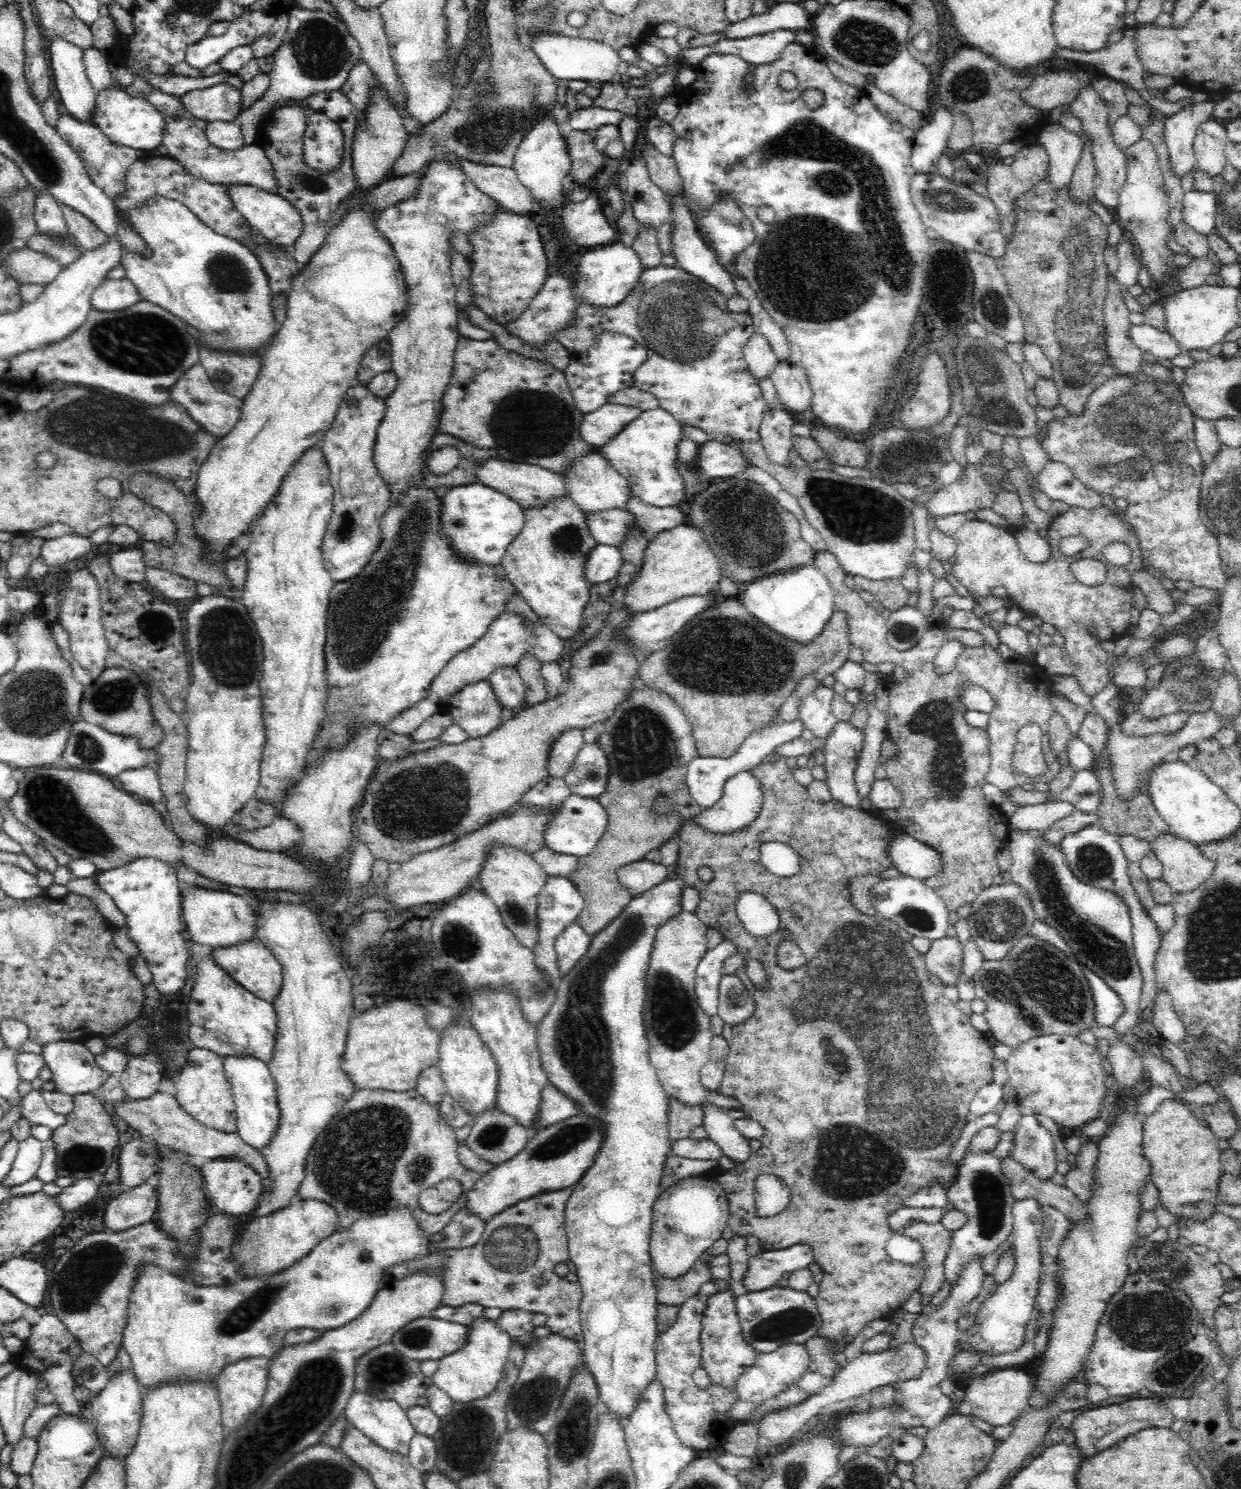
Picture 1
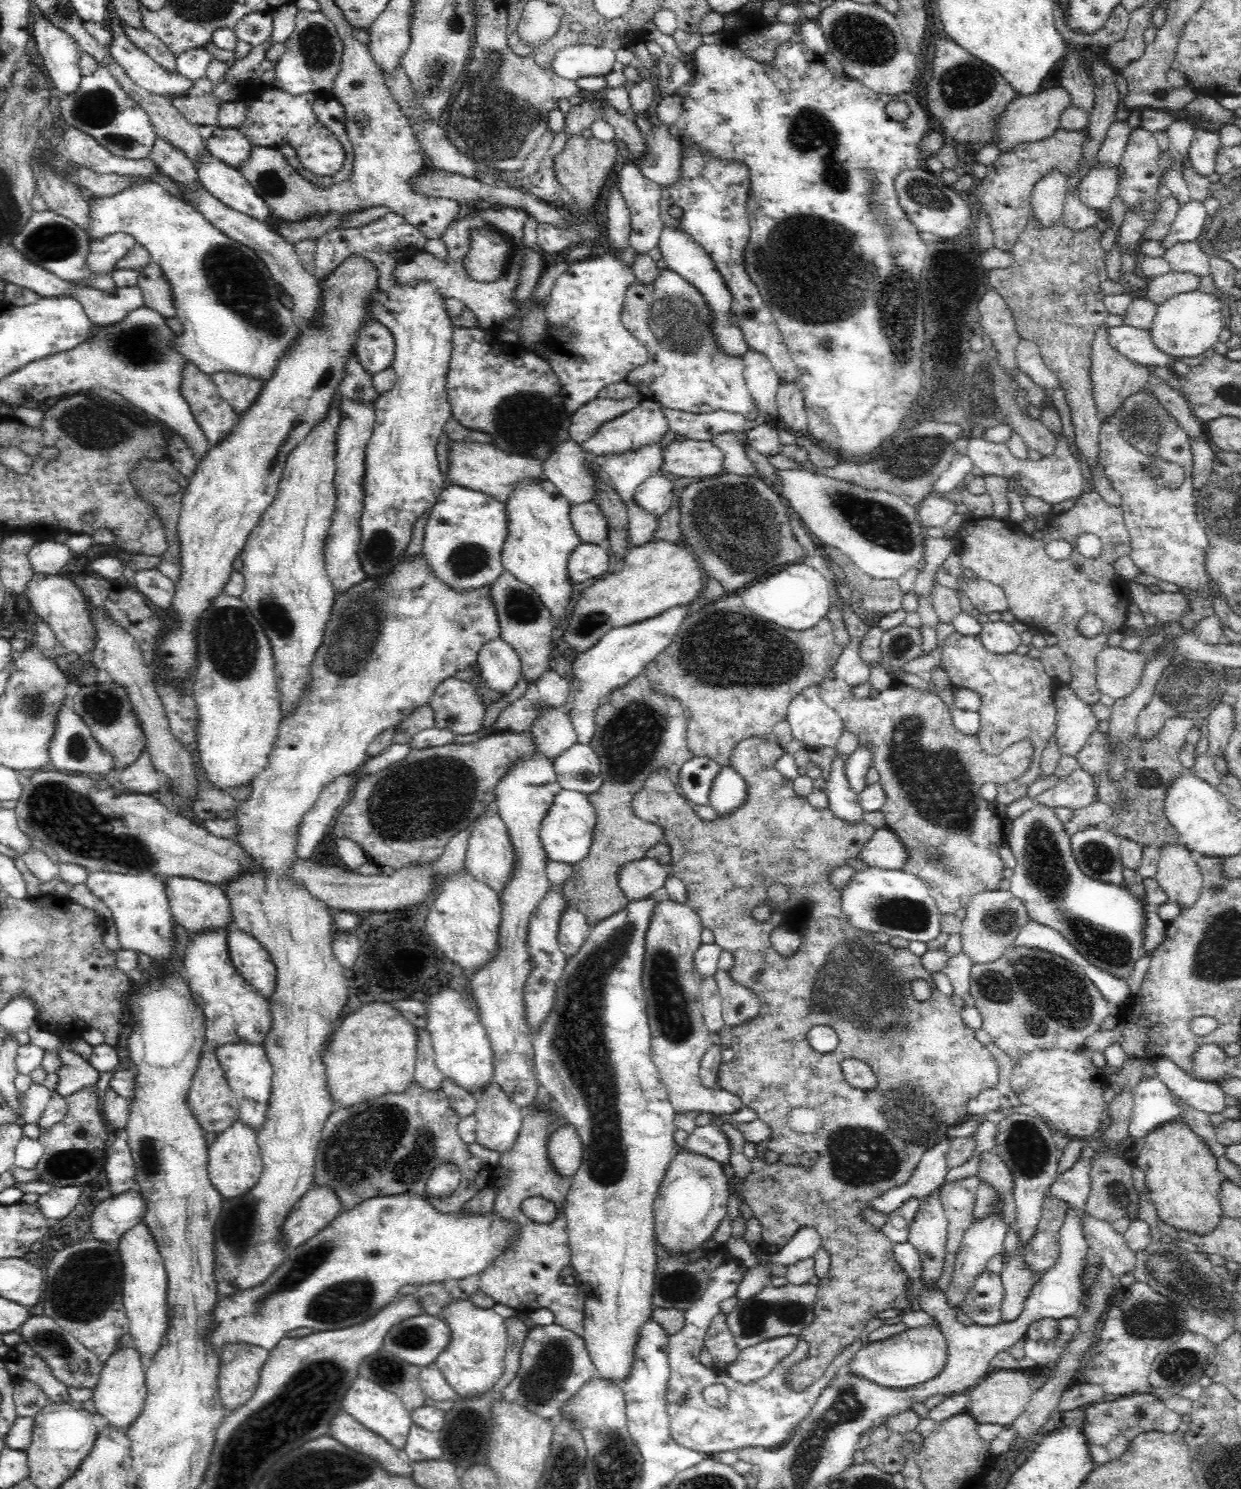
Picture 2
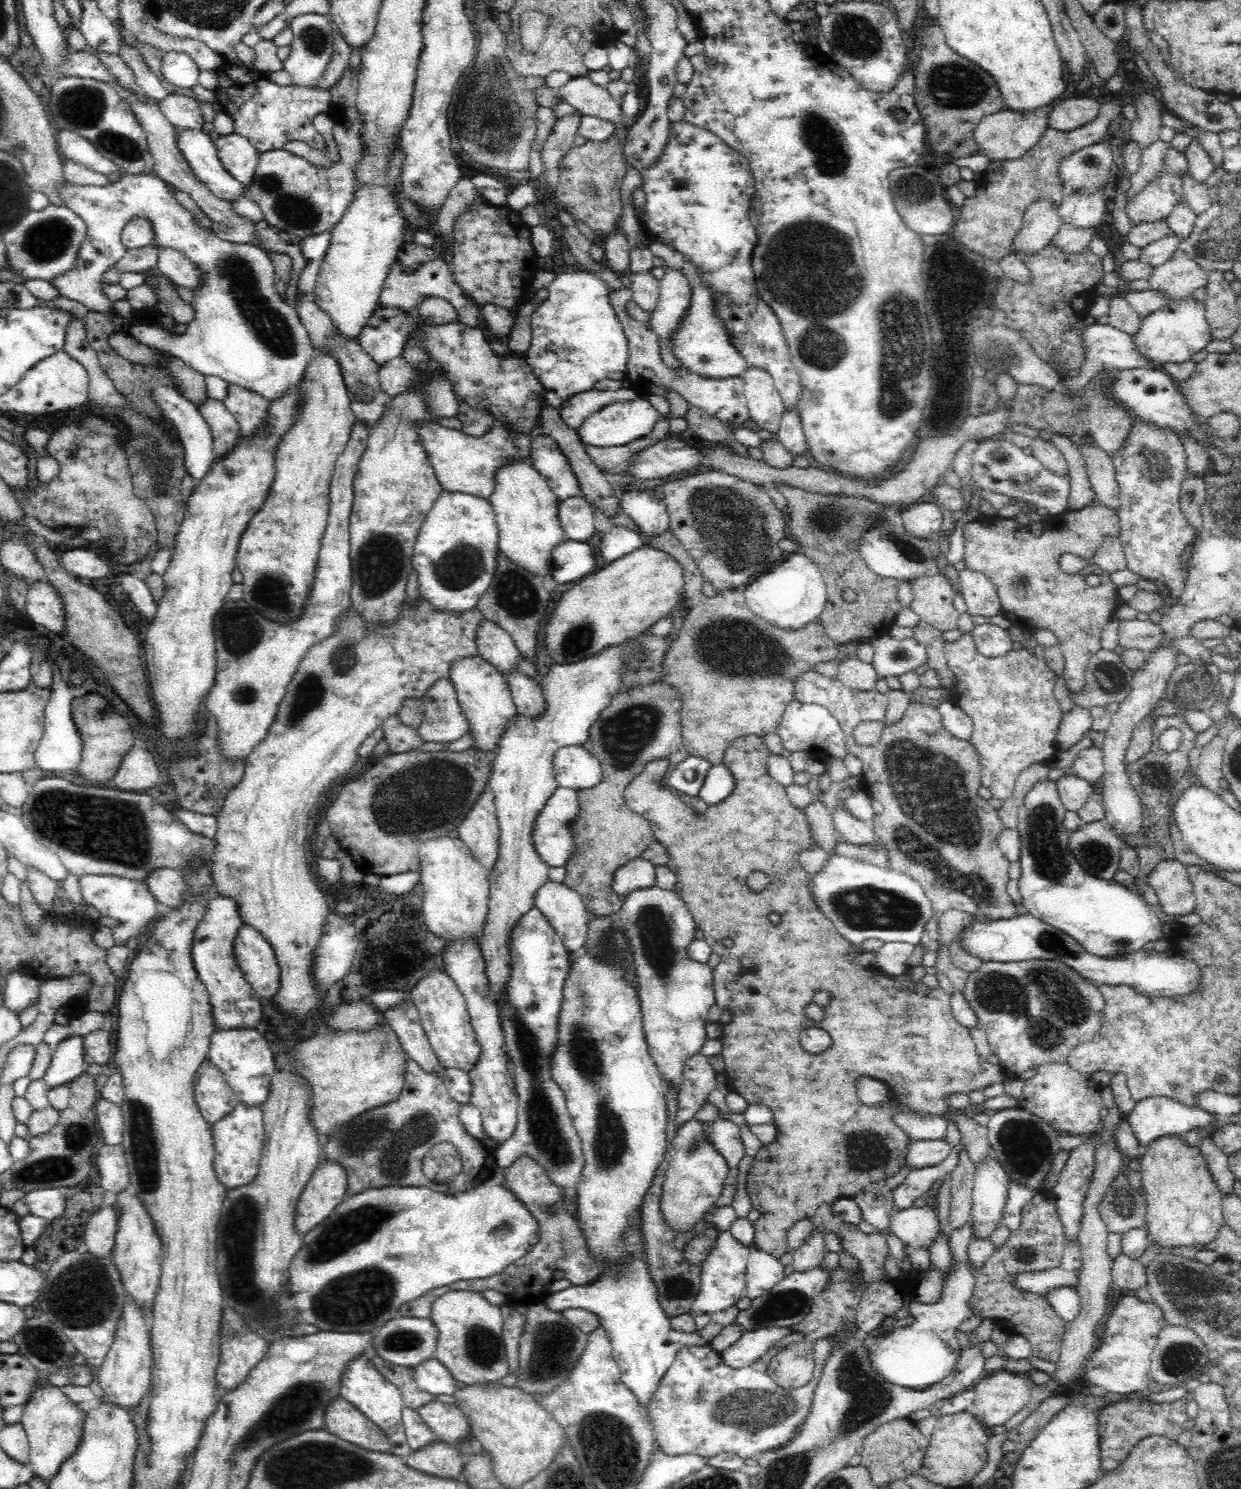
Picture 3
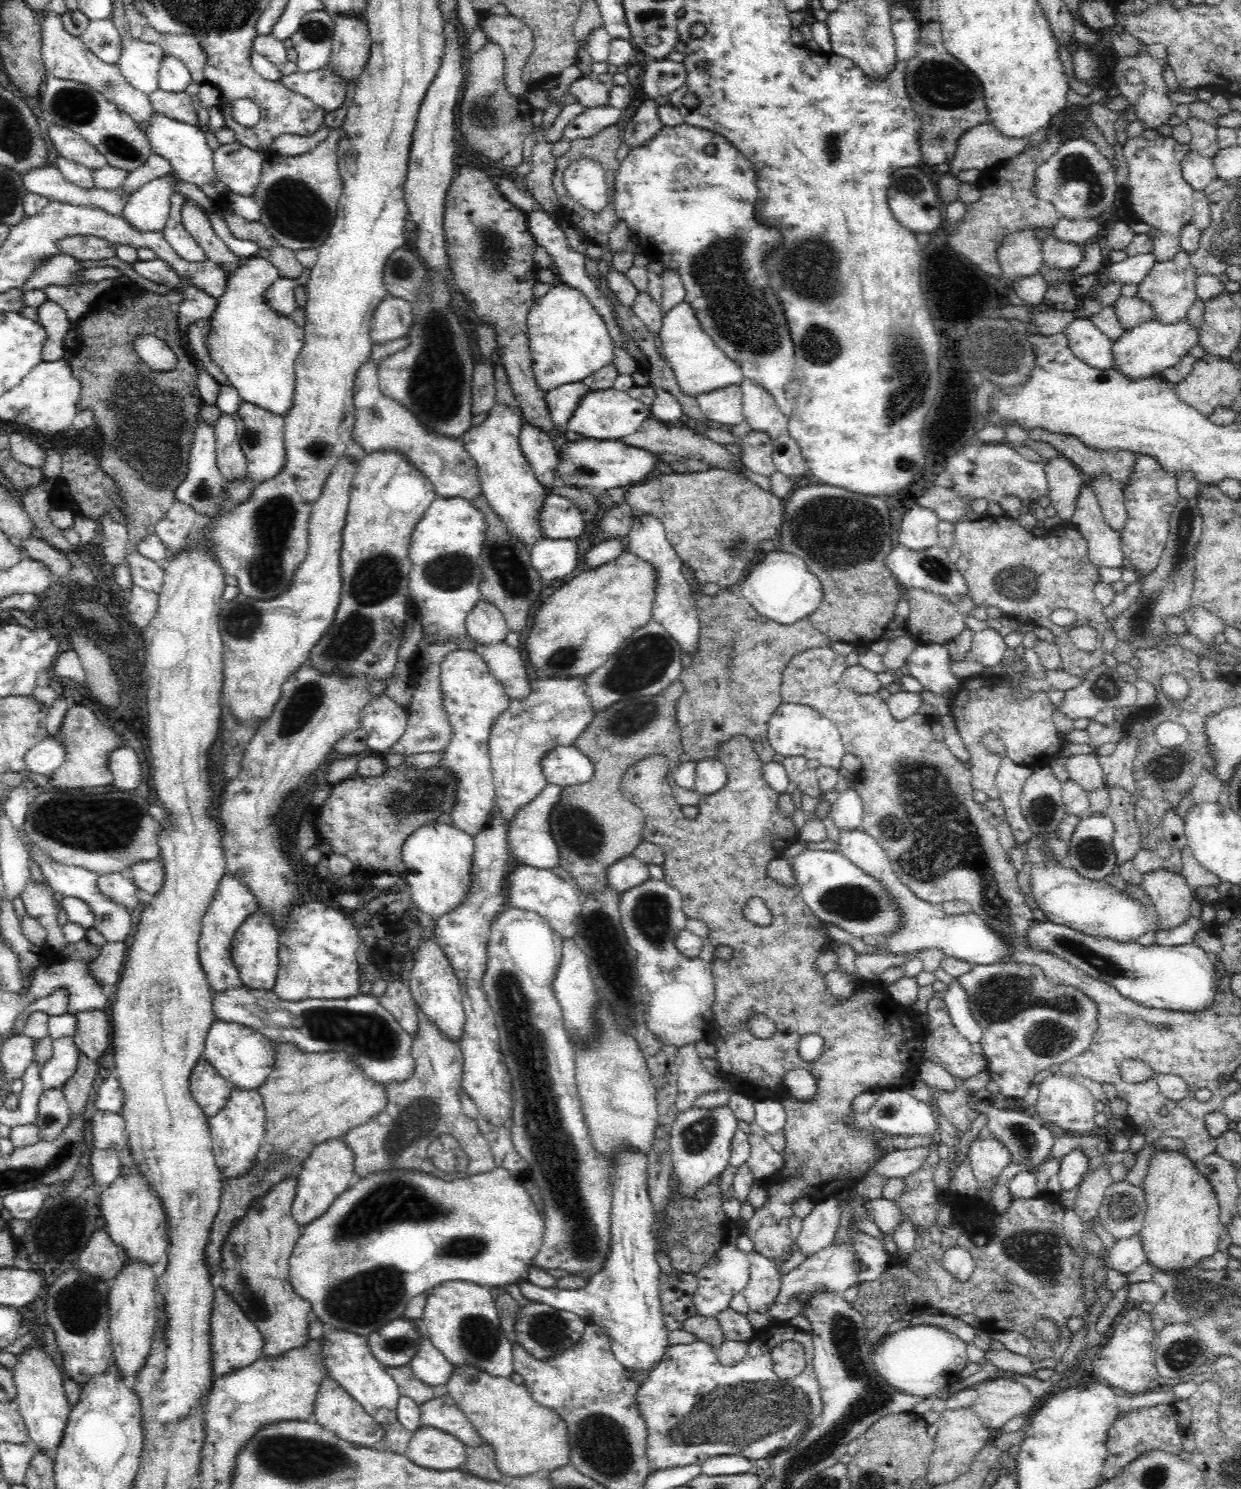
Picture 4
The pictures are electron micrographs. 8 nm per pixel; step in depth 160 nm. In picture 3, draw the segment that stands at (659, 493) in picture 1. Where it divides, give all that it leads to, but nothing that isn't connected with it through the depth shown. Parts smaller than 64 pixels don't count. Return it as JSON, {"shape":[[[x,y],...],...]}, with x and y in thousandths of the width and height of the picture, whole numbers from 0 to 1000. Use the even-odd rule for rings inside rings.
{"shape":[[[516,267],[496,269],[495,271],[488,272],[487,274],[475,278],[467,286],[466,286],[466,293],[470,298],[479,300],[499,300],[506,300],[509,297],[524,291],[532,282],[532,278],[524,270]],[[525,329],[504,330],[500,336],[500,343],[511,349],[512,357],[521,368],[527,367],[527,360],[539,356],[539,345],[535,338],[525,332]]]}

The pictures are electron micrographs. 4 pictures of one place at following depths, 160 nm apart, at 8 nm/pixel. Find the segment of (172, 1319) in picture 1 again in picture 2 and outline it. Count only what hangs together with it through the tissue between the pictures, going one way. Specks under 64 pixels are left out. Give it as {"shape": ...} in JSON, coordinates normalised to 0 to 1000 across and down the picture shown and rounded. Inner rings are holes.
{"shape":[[[322,801],[302,803],[290,807],[285,811],[274,813],[263,824],[235,838],[234,844],[213,862],[192,868],[185,872],[177,871],[172,881],[173,895],[171,905],[176,911],[180,903],[193,901],[218,907],[230,895],[251,892],[253,895],[275,893],[297,888],[312,878],[319,870],[343,862],[372,860],[385,857],[398,849],[406,841],[414,838],[421,831],[419,822],[398,813],[370,813],[356,814],[342,803]],[[115,820],[106,823],[97,831],[95,834],[95,844],[98,846],[99,860],[98,868],[99,876],[105,887],[106,901],[108,901],[113,911],[122,912],[129,904],[134,893],[135,893],[135,881],[133,878],[133,869],[135,857],[131,843],[127,839],[127,835],[122,830],[119,823]]]}

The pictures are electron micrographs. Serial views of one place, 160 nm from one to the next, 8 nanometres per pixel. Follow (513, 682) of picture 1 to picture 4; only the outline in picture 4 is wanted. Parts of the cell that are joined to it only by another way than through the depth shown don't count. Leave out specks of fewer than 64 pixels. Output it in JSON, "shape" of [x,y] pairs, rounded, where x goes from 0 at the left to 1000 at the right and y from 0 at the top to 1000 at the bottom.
{"shape":[[[390,402],[384,404],[376,416],[376,424],[382,431],[406,430],[409,423],[406,412]]]}

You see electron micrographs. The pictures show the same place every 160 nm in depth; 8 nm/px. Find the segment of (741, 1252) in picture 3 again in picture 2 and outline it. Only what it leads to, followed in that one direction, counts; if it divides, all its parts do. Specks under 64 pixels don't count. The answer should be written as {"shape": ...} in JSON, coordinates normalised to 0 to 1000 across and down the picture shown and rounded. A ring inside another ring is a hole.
{"shape":[[[583,844],[583,846],[581,846],[580,848],[579,848],[575,854],[571,856],[571,858],[571,864],[567,867],[567,869],[564,871],[563,873],[561,873],[559,876],[554,878],[554,880],[552,880],[552,884],[553,884],[553,888],[551,888],[551,893],[550,894],[547,894],[546,895],[540,897],[540,919],[541,921],[539,923],[539,926],[537,928],[537,933],[536,935],[536,941],[537,941],[537,946],[537,946],[537,949],[539,951],[539,961],[540,961],[540,964],[541,965],[541,967],[545,968],[545,970],[547,970],[549,972],[551,972],[552,973],[555,973],[560,975],[564,975],[567,976],[570,977],[574,977],[574,976],[579,976],[582,975],[591,975],[591,974],[598,974],[600,973],[609,973],[609,972],[614,972],[614,973],[619,973],[619,974],[623,974],[624,972],[627,972],[628,971],[630,971],[633,967],[638,964],[640,960],[641,960],[642,956],[653,948],[654,944],[656,942],[658,942],[658,938],[661,936],[661,934],[665,931],[665,930],[667,929],[667,927],[671,925],[674,924],[674,922],[675,921],[678,921],[682,919],[687,913],[688,913],[688,911],[690,911],[690,909],[694,906],[696,905],[699,902],[701,902],[700,897],[702,897],[707,892],[709,892],[709,890],[712,889],[712,888],[709,887],[708,886],[703,886],[700,887],[698,889],[698,892],[695,893],[695,895],[691,897],[690,899],[687,901],[687,903],[683,903],[680,905],[677,905],[675,908],[670,912],[670,915],[667,916],[667,919],[666,919],[666,921],[663,921],[663,923],[658,927],[658,928],[655,928],[651,932],[648,932],[646,935],[640,935],[637,934],[637,932],[635,932],[629,928],[629,923],[632,921],[635,921],[635,919],[638,917],[642,913],[647,913],[648,911],[650,910],[650,908],[652,907],[652,903],[651,901],[644,899],[644,901],[640,903],[640,905],[638,906],[638,908],[636,908],[633,911],[631,911],[629,913],[629,916],[626,916],[622,920],[619,921],[619,923],[617,924],[615,924],[614,925],[609,926],[608,927],[604,928],[604,929],[598,929],[596,927],[590,926],[590,925],[587,923],[587,921],[583,919],[579,919],[579,919],[571,919],[571,917],[567,917],[566,915],[562,913],[562,911],[564,909],[565,905],[566,904],[567,900],[568,900],[568,897],[569,895],[572,893],[572,889],[574,889],[574,887],[576,886],[576,884],[579,882],[580,879],[580,875],[583,874],[583,873],[587,873],[587,872],[590,872],[593,869],[593,867],[595,866],[595,864],[596,864],[596,862],[599,861],[600,857],[602,856],[603,855],[603,852],[604,850],[601,850],[601,848],[600,847],[588,844],[588,844]],[[574,929],[583,929],[585,932],[587,933],[587,940],[583,944],[577,946],[571,944],[569,941],[567,941],[567,938],[566,937],[566,935],[567,935],[568,932],[571,932],[571,931]]]}

